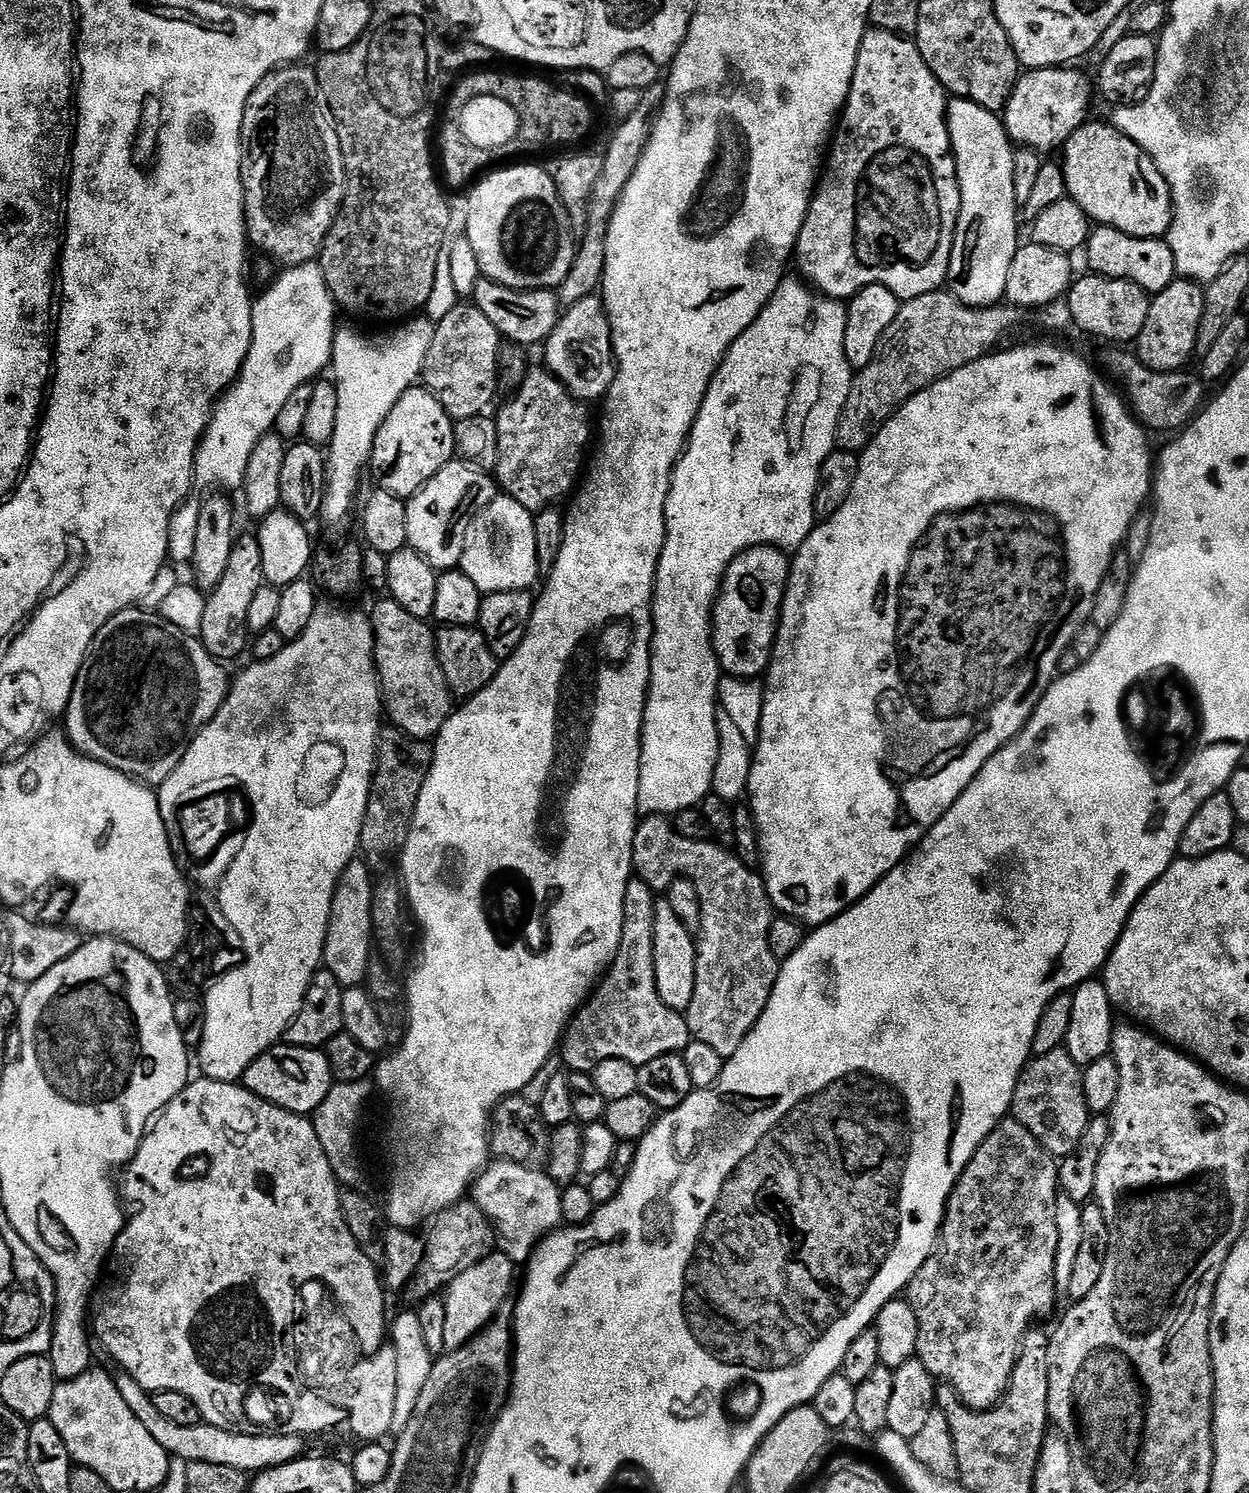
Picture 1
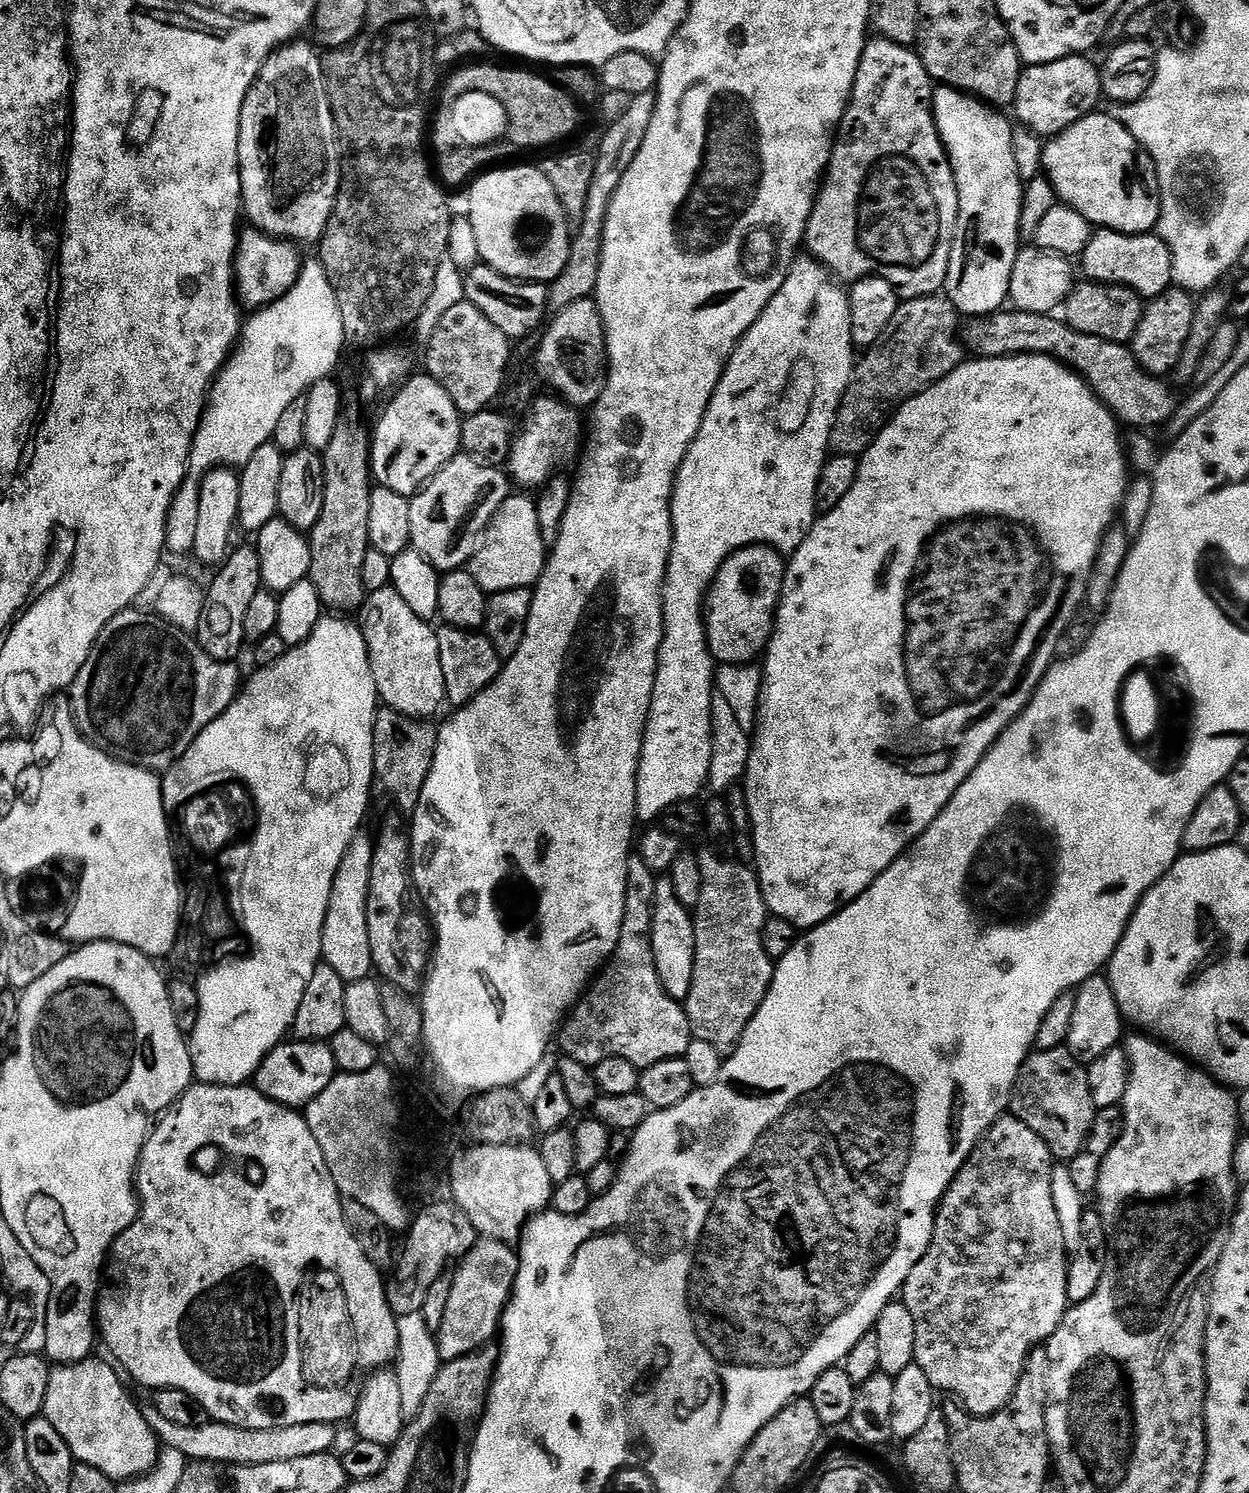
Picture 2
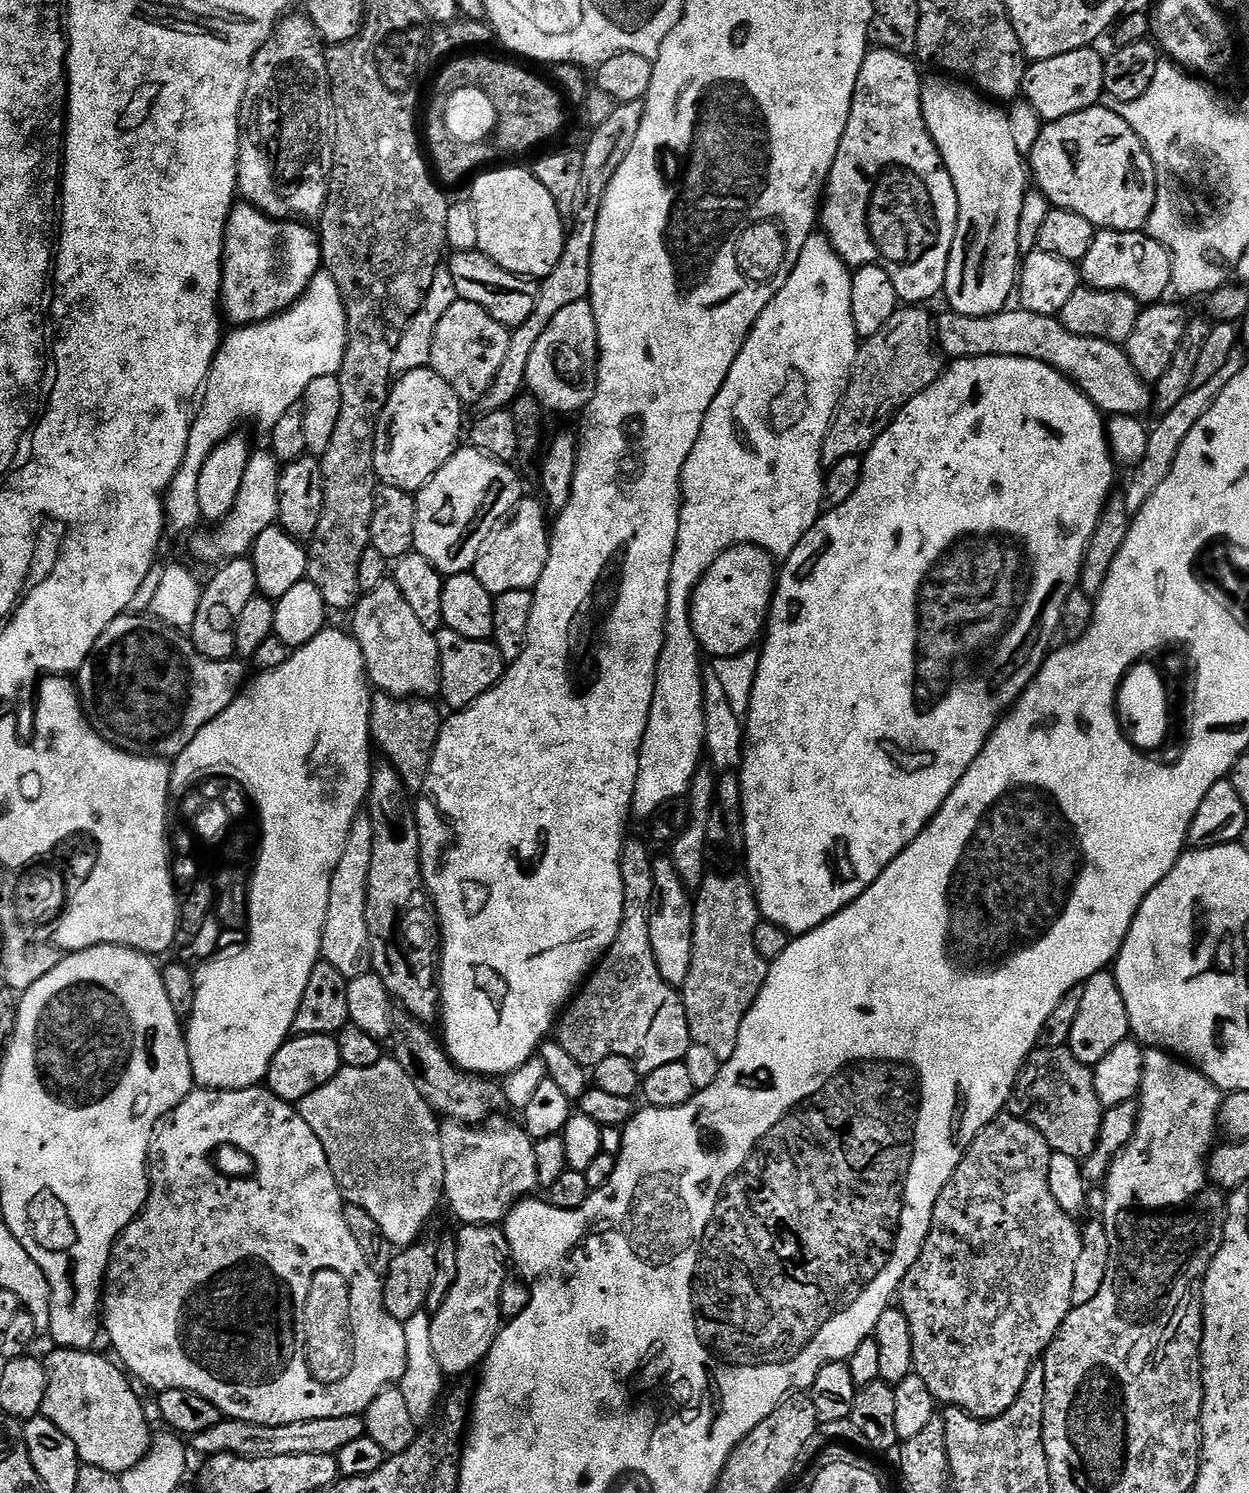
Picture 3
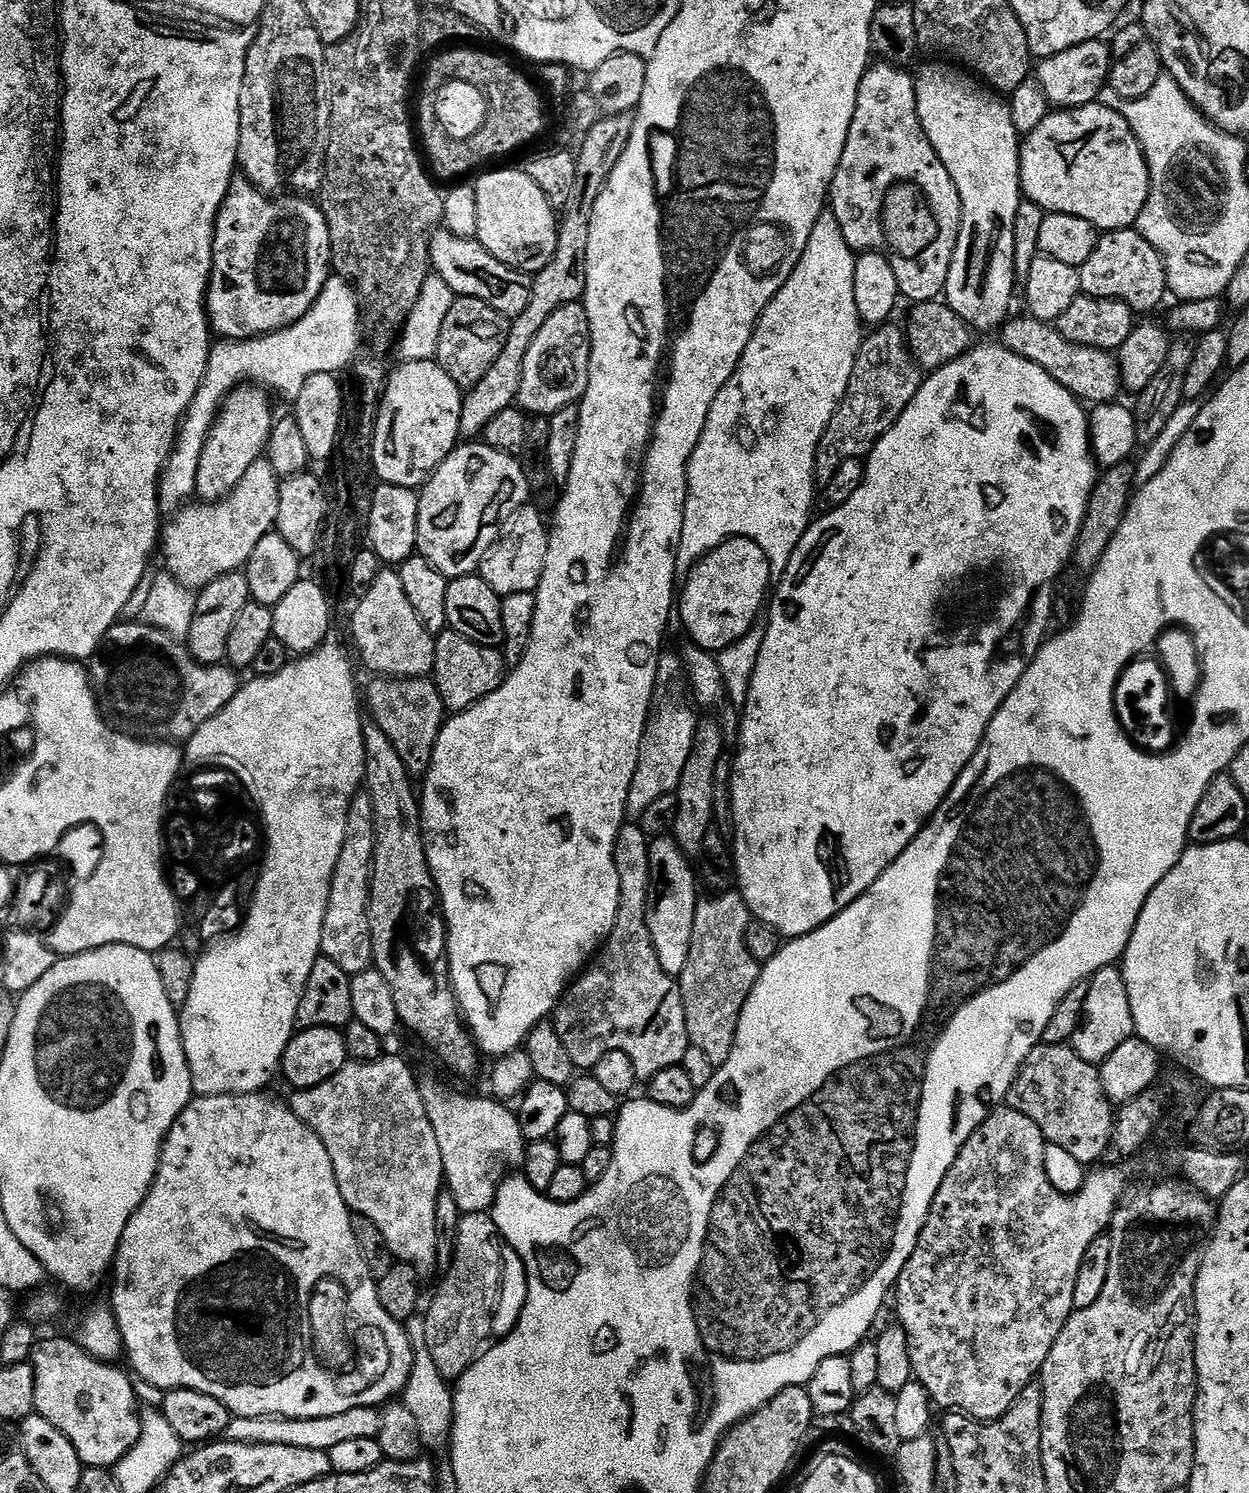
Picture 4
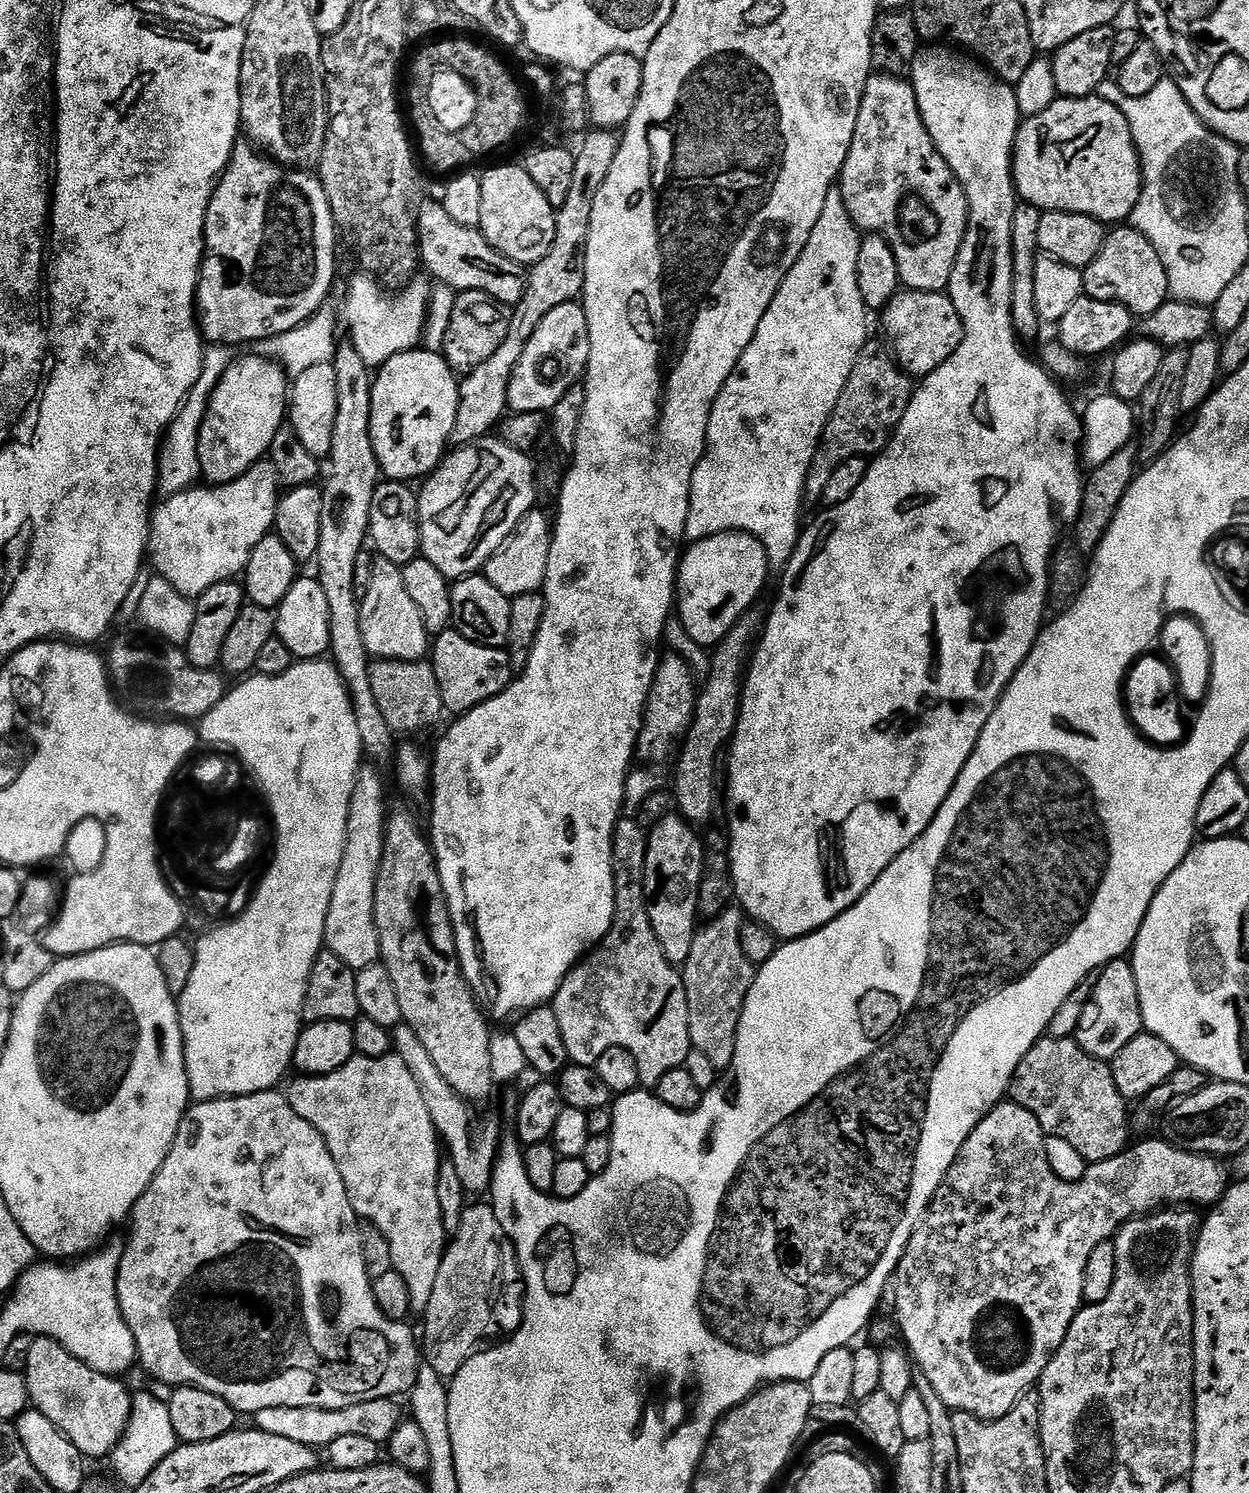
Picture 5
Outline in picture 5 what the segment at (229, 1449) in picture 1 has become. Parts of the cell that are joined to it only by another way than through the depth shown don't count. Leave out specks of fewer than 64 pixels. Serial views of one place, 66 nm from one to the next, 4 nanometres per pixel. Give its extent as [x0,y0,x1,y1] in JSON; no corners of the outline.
[254,1399,402,1450]

